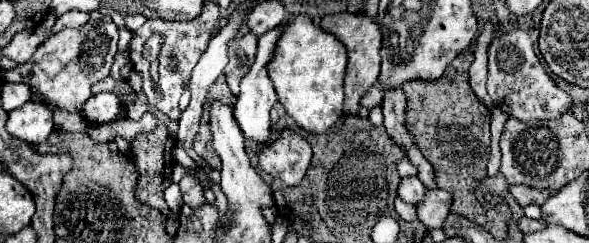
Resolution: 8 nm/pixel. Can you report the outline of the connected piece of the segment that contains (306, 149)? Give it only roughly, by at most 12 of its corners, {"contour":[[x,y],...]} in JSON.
{"contour":[[284,131],[260,151],[258,167],[286,185],[306,175],[312,149]]}

